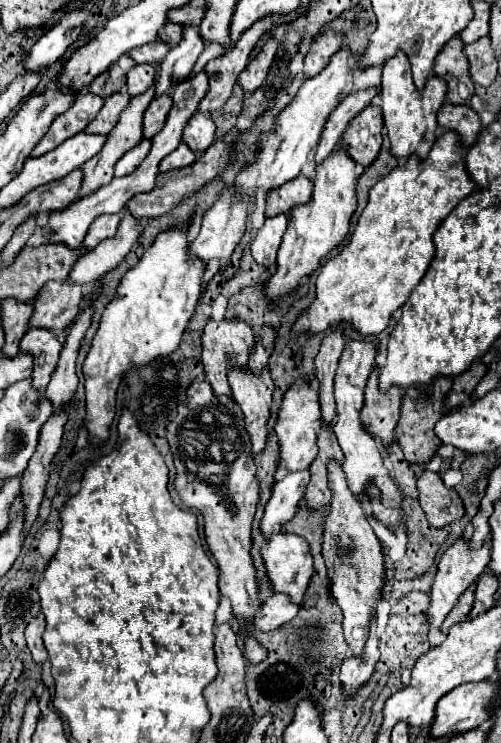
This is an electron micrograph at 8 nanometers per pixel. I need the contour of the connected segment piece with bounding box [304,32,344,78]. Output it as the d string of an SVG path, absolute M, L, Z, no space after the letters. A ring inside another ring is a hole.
M336 32L320 34L312 42L312 46L310 46L310 50L308 50L306 58L304 58L304 74L306 74L306 78L312 78L320 70L324 70L324 66L332 58L332 54L336 54L342 48L342 42L344 42L342 34L336 34Z

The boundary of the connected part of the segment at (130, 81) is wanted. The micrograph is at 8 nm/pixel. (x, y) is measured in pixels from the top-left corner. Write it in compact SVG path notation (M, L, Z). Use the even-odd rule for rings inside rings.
M136 64L126 74L126 92L130 96L142 94L156 80L156 70L152 64Z

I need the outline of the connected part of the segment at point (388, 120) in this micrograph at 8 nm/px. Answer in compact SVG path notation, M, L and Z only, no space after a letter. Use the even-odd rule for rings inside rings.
M396 54L396 58L388 60L384 66L382 76L382 114L384 114L384 126L390 138L390 154L394 158L410 158L418 156L424 160L428 156L428 150L432 148L436 140L436 114L444 104L446 98L446 86L440 78L430 78L424 86L424 90L416 90L412 82L412 72L408 66L406 54Z

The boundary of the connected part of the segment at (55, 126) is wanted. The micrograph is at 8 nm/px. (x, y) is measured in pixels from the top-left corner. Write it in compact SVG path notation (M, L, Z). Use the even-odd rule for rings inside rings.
M80 90L80 94L76 94L76 98L74 98L74 104L64 114L54 118L54 122L50 124L44 138L34 146L32 156L46 154L52 148L56 148L58 144L62 144L66 138L72 138L78 132L82 132L84 126L98 114L102 104L104 104L104 100L100 96L96 96L88 90Z

